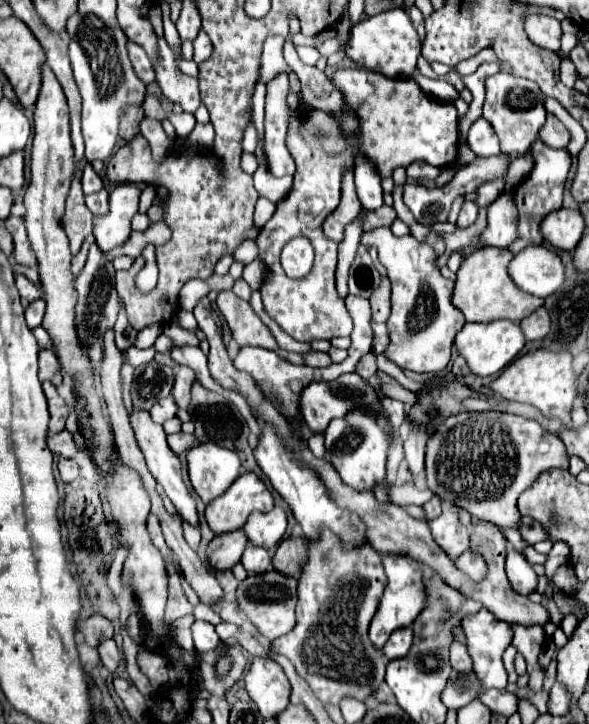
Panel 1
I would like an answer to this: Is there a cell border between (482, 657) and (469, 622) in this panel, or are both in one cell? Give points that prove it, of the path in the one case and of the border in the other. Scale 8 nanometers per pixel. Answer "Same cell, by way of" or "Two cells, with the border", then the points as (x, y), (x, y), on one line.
Same cell, by way of (482, 640)

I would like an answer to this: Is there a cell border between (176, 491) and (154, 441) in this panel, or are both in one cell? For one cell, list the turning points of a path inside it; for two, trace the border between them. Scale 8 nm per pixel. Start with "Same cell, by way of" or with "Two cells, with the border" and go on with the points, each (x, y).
Same cell, by way of (164, 466)

